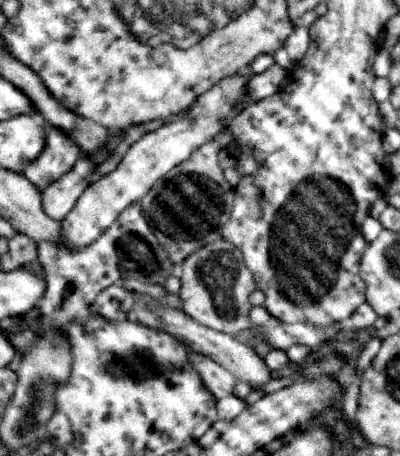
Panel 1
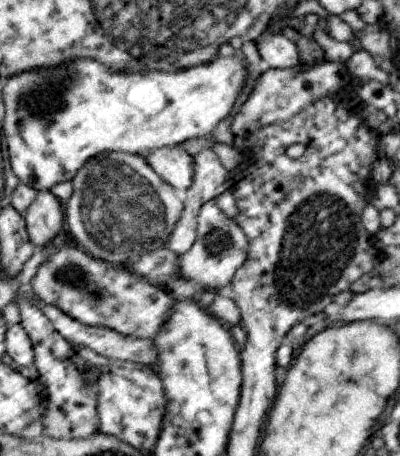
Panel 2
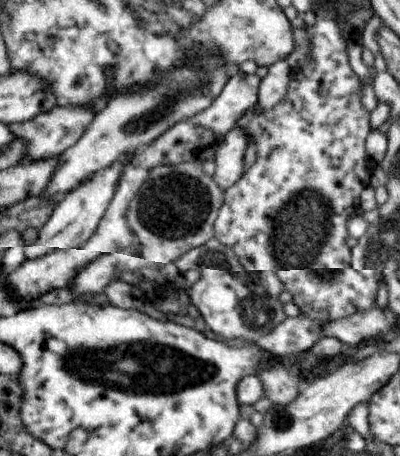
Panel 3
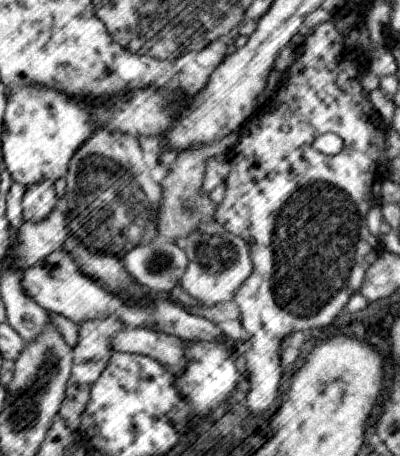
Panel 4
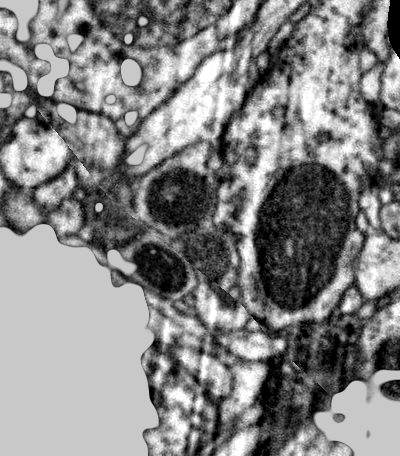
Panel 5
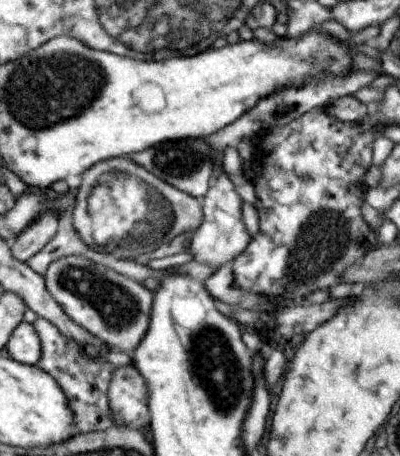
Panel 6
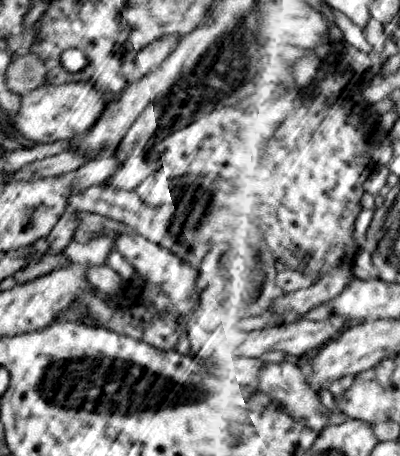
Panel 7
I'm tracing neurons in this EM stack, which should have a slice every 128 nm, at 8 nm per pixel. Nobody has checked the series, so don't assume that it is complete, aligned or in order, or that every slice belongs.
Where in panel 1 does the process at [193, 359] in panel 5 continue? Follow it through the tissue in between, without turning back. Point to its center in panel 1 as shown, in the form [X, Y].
[215, 377]

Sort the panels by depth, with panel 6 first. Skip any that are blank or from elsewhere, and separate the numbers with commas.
6, 2, 4, 5, 1, 3, 7

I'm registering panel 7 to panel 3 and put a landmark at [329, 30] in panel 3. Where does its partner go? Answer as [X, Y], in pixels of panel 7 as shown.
[341, 10]

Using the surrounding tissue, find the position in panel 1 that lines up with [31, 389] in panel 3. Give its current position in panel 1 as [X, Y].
[16, 388]

